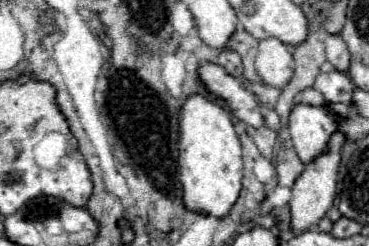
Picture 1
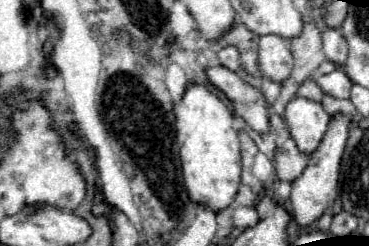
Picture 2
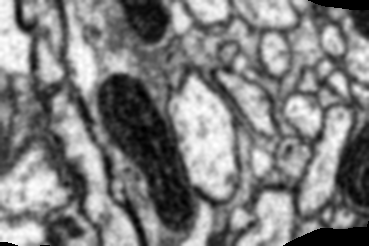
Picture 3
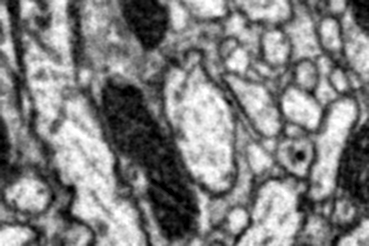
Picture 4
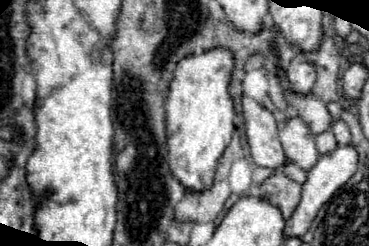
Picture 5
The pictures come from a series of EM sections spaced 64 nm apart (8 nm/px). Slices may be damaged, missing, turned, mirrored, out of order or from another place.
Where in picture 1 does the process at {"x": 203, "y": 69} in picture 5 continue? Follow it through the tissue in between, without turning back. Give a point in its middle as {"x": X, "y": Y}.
{"x": 210, "y": 148}

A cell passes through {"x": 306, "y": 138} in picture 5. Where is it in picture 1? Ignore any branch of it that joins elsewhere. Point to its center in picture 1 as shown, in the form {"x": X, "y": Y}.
{"x": 310, "y": 127}

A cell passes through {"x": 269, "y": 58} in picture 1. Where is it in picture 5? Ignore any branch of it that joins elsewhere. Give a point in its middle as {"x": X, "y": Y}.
{"x": 300, "y": 76}

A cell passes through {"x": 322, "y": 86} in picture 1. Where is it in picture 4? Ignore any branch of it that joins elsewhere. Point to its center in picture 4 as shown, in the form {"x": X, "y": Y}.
{"x": 338, "y": 78}

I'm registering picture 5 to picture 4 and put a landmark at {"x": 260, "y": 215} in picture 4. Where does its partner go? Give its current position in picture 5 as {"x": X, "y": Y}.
{"x": 224, "y": 235}

